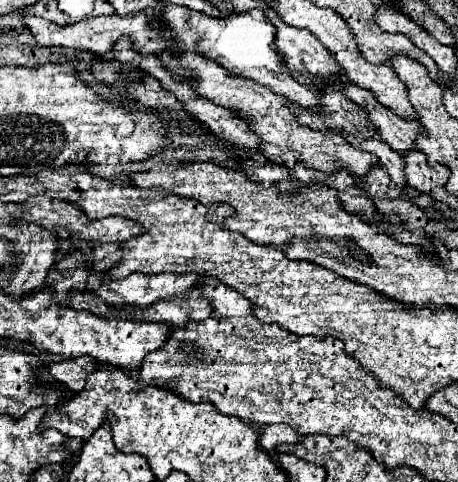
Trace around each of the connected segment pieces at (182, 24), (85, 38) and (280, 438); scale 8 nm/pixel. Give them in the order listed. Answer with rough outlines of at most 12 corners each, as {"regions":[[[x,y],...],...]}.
{"regions":[[[168,4],[168,32],[186,52],[270,86],[308,112],[262,10],[218,20]],[[26,14],[40,46],[106,54],[130,36],[144,54],[160,54],[164,36],[144,16],[84,18],[58,26]],[[264,426],[260,448],[300,442],[300,434],[288,426]]]}

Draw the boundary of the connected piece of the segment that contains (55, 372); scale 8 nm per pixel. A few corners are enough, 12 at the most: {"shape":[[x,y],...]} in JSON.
{"shape":[[90,356],[64,360],[48,370],[74,392],[84,388],[96,370]]}

